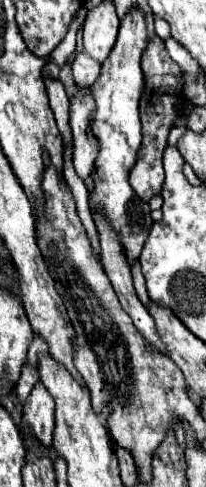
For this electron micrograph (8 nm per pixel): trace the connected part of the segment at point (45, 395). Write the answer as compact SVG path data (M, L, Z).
M37 383L33 391L29 393L25 405L23 405L23 421L29 427L29 435L35 437L41 445L49 447L53 441L53 397L45 389L43 383Z

